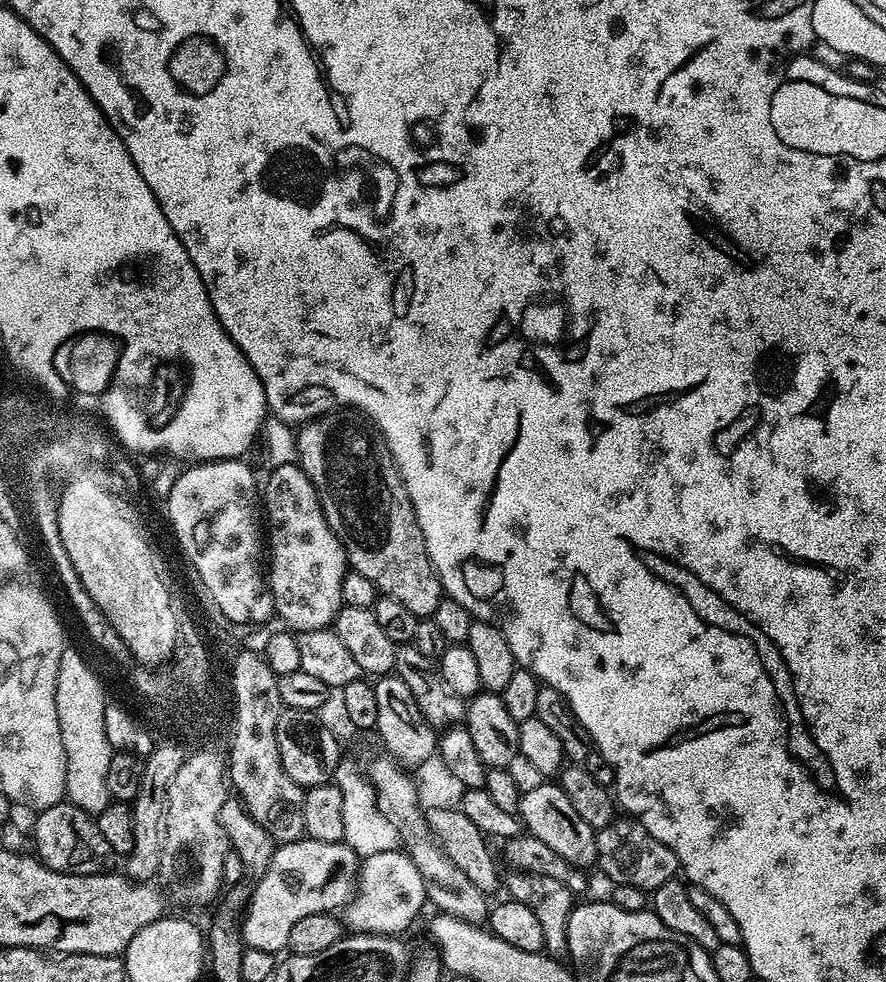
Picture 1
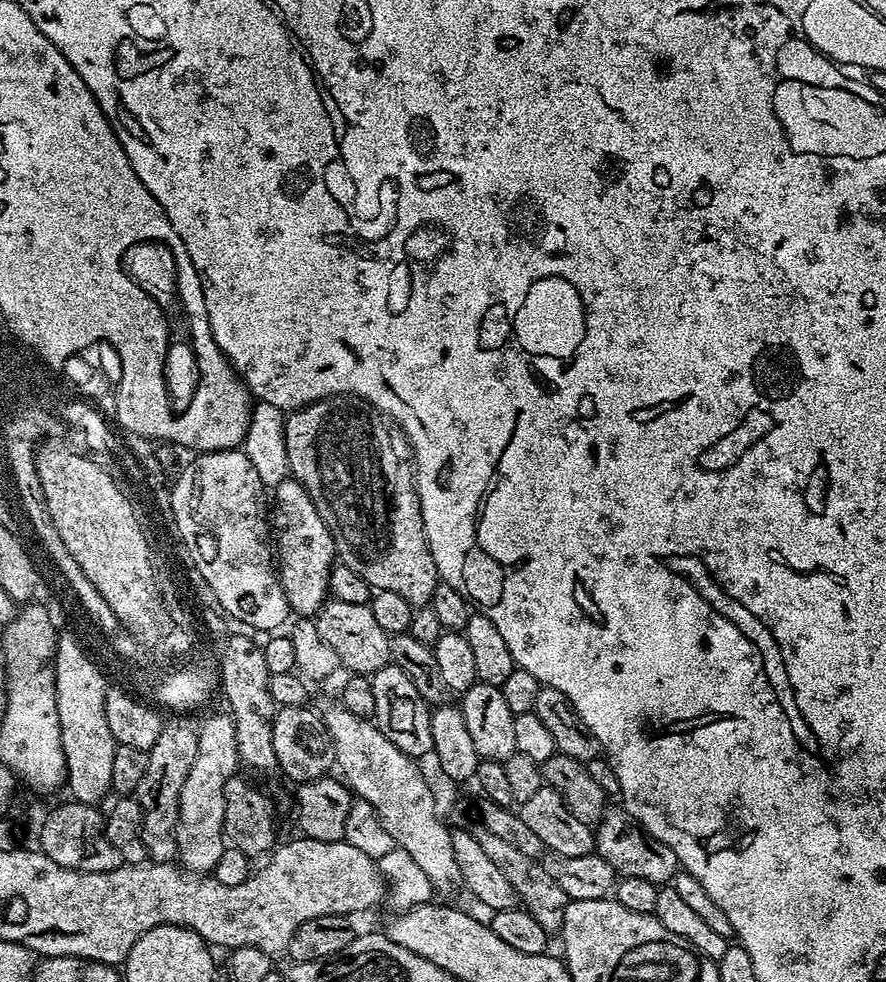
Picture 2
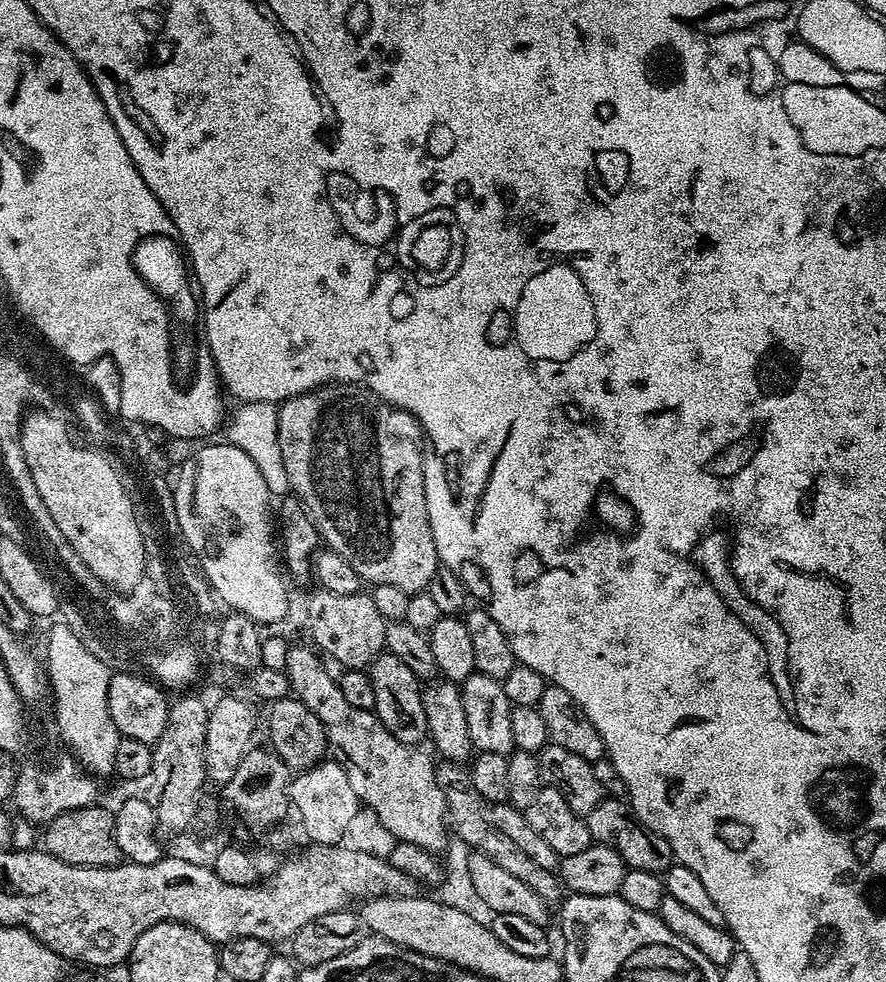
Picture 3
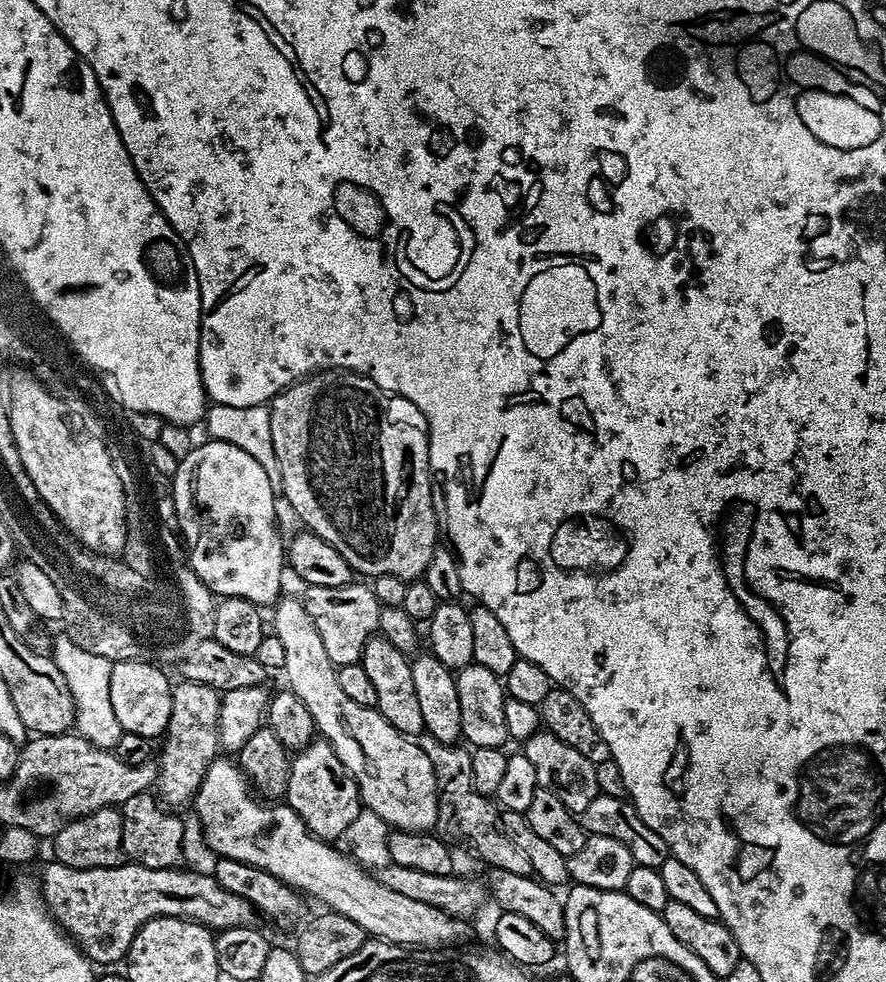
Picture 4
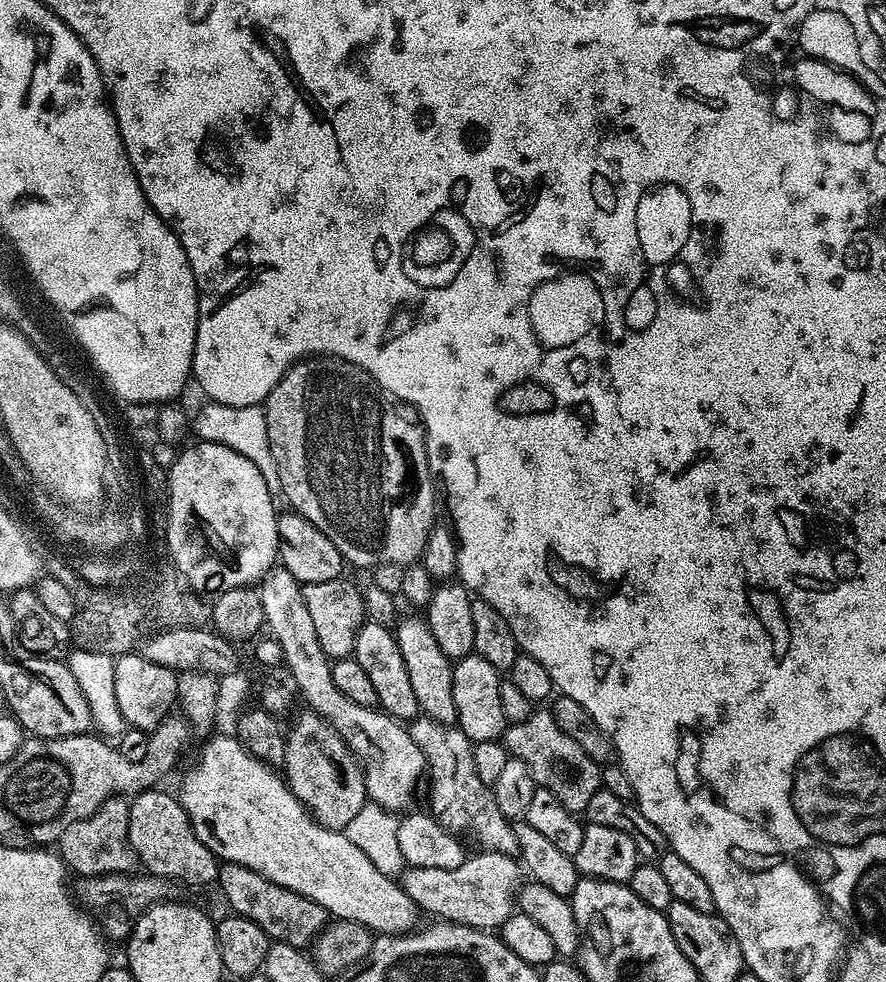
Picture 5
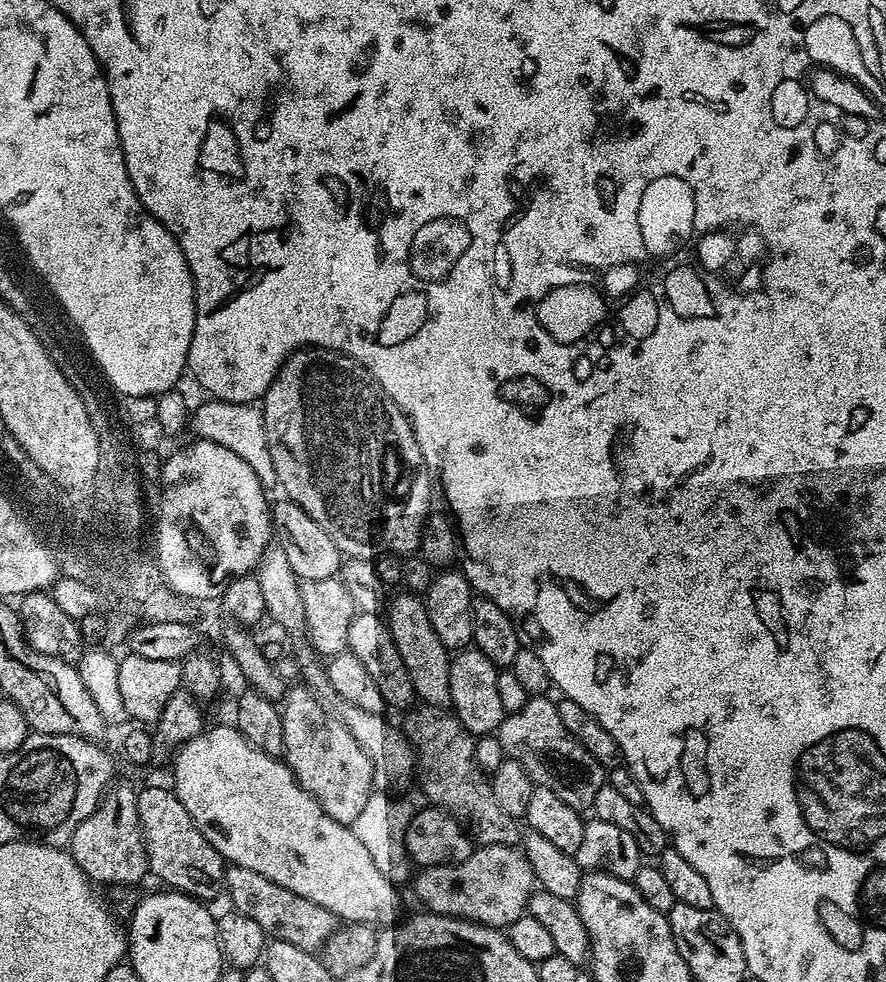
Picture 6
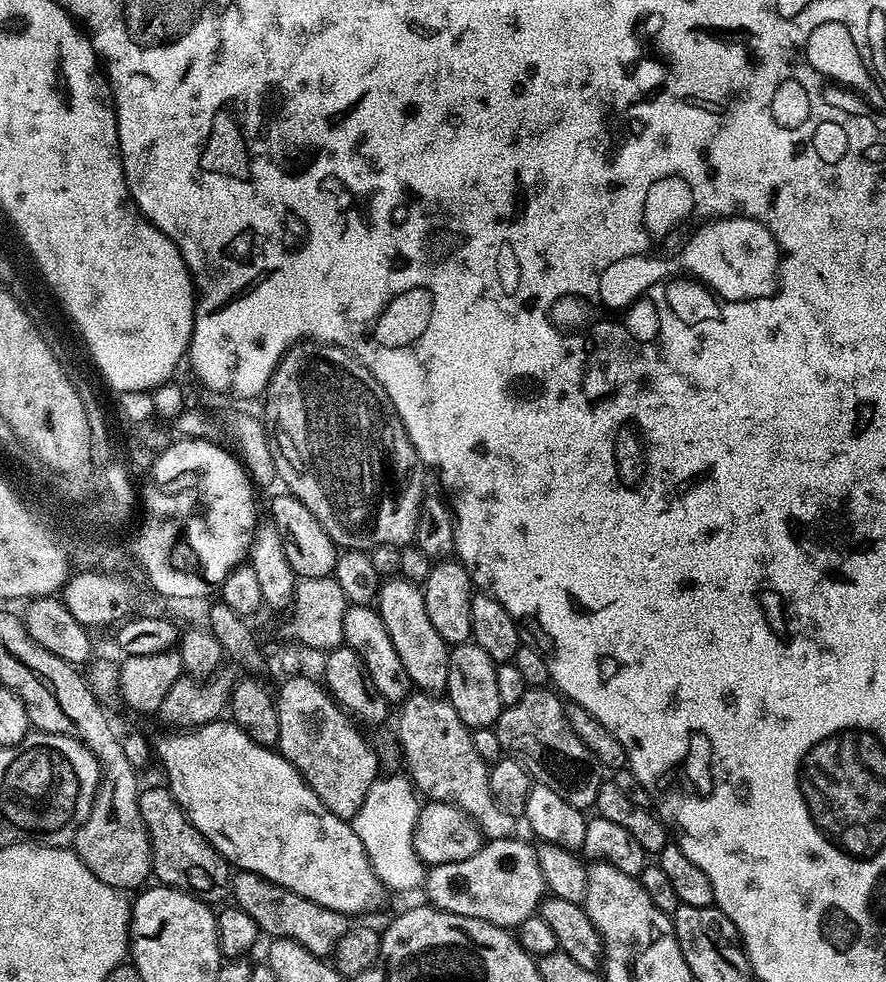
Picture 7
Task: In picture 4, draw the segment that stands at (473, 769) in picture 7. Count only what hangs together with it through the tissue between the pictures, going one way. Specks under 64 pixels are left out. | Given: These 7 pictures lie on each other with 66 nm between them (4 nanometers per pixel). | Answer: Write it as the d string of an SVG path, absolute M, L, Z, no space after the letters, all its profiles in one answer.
M429 735L423 737L422 747L434 766L436 786L440 793L440 809L436 819L439 835L444 838L453 836L462 847L469 848L486 863L493 864L493 869L519 876L533 875L526 850L512 841L511 834L504 828L497 805L474 786L471 751L467 747L460 748L459 743L443 744Z

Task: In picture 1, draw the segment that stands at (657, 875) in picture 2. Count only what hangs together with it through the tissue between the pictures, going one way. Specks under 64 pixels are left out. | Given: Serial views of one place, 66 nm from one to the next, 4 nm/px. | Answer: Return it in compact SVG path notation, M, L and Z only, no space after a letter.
M627 814L612 819L607 826L597 831L596 864L609 876L612 884L638 886L638 890L649 894L655 892L658 886L677 879L681 871L674 850L658 842L658 838L654 838L646 826Z

